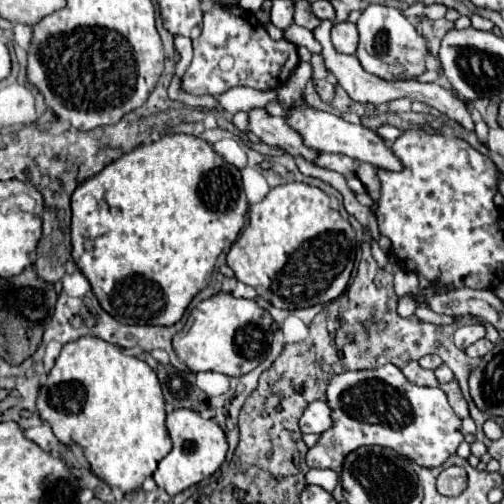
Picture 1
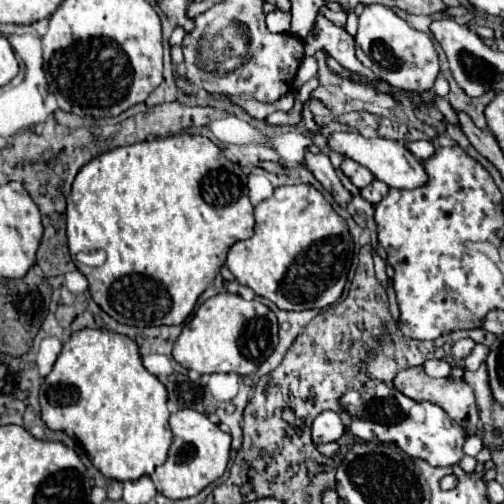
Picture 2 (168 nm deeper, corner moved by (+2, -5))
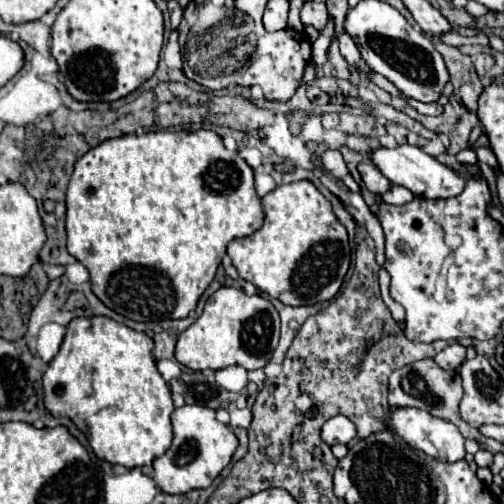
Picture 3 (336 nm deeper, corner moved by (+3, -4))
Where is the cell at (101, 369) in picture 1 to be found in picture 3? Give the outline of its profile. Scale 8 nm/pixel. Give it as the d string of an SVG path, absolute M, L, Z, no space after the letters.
M76 317L66 327L60 353L44 371L44 407L54 417L68 417L80 431L86 433L94 455L112 465L128 469L150 467L156 457L166 453L172 443L170 415L174 403L168 383L156 369L152 357L154 343L148 335L138 333L108 317Z

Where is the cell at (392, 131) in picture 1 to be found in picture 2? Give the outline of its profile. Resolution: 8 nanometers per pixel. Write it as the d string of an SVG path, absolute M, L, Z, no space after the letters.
M419 140L408 142L406 143L406 147L412 152L415 157L420 158L420 160L428 159L435 152L435 148L431 141Z

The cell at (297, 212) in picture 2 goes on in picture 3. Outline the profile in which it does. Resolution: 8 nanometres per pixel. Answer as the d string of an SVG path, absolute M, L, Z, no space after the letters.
M296 181L288 185L280 185L262 197L264 209L264 225L246 239L234 239L228 245L228 255L238 275L250 283L254 283L262 293L282 301L284 305L316 305L322 301L330 301L342 287L344 275L350 267L350 245L348 233L344 225L336 219L330 201L310 183Z

